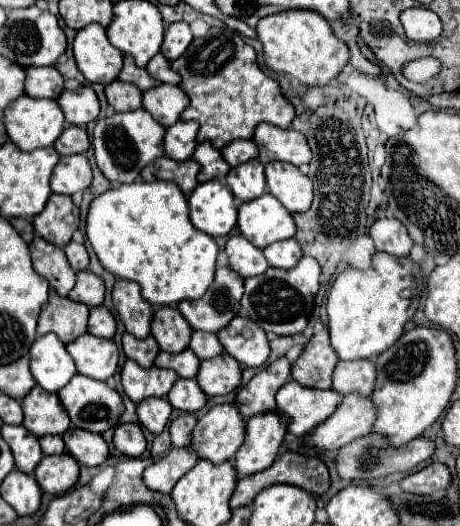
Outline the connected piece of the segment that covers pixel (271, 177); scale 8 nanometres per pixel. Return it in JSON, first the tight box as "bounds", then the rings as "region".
{"bounds":[265,161,313,213],"region":[[[271,161],[265,165],[267,191],[275,195],[291,213],[303,213],[313,201],[313,183],[295,165]]]}

